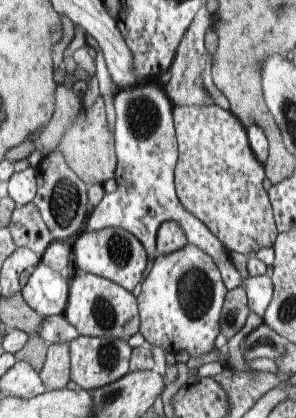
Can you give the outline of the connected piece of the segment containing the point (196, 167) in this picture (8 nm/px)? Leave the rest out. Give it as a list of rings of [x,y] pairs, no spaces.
[[[215,103],[198,104],[198,106],[176,106],[174,108],[174,126],[180,158],[175,168],[175,189],[181,203],[194,216],[198,217],[222,241],[231,252],[242,256],[250,252],[260,251],[261,248],[273,248],[276,240],[276,226],[272,218],[272,208],[262,186],[264,168],[262,162],[254,156],[250,148],[249,134],[241,121],[230,111],[222,109]]]

